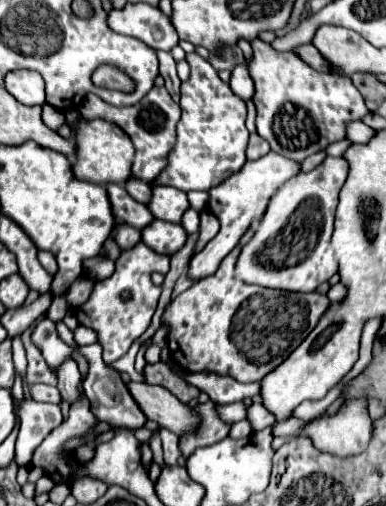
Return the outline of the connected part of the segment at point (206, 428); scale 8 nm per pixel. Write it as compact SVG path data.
M205 402L205 404L197 404L193 406L193 410L199 414L199 426L189 432L183 434L179 438L179 450L183 454L183 458L189 458L197 448L201 446L211 446L223 438L227 438L229 434L229 424L221 422L217 412L215 412L215 402Z

